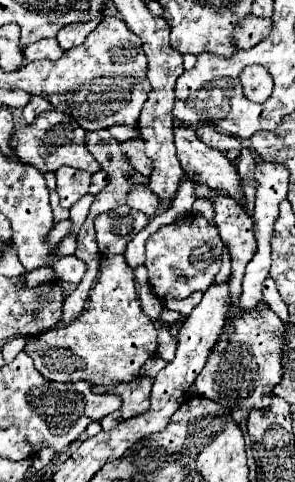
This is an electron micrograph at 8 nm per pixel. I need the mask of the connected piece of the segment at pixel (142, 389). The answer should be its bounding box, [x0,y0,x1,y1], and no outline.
[101,376,153,430]

